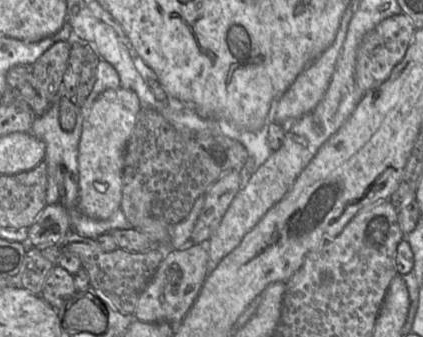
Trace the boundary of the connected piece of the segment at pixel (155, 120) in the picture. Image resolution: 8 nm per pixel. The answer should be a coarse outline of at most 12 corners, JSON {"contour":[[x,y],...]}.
{"contour":[[141,108],[121,209],[171,227],[246,148]]}

